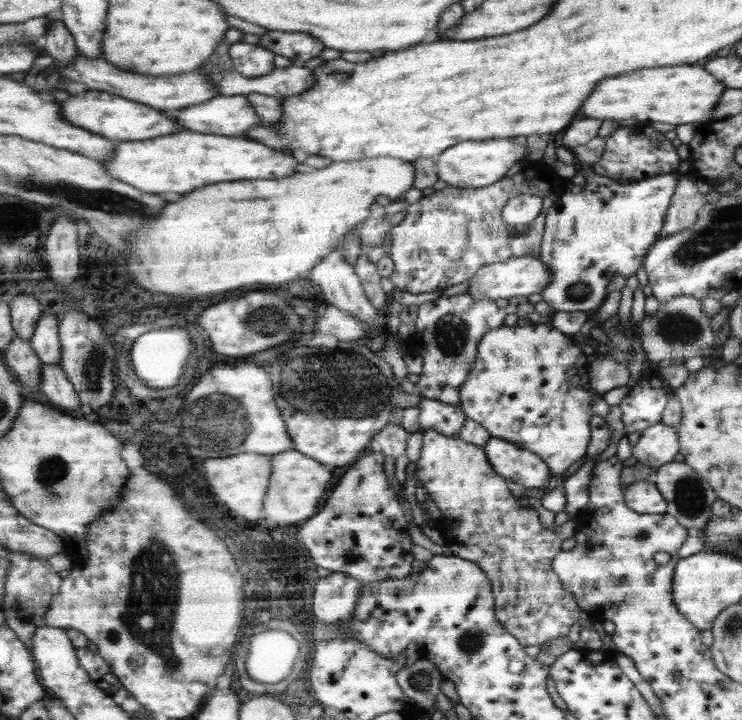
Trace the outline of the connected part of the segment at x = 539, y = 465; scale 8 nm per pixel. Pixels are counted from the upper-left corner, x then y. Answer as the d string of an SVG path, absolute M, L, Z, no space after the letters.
M491 436L484 449L490 464L505 479L526 488L543 488L550 481L552 470L545 460L518 443Z

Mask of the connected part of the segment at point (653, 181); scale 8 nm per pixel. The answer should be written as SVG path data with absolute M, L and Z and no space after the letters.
M579 165L577 172L586 178L583 190L574 194L564 192L556 203L546 213L545 237L542 240L542 252L538 258L552 269L552 282L542 290L542 300L556 311L598 312L610 292L606 291L614 274L625 278L636 274L644 264L646 255L652 249L652 244L659 240L665 225L665 216L669 212L670 198L680 180L680 173L672 171L665 175L654 176L647 180L631 181L630 184L620 184L618 181L600 176L591 170L590 166Z

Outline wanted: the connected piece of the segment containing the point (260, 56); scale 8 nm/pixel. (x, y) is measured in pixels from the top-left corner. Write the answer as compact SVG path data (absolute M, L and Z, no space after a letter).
M231 42L228 50L233 70L250 78L268 75L274 70L274 53L262 45Z

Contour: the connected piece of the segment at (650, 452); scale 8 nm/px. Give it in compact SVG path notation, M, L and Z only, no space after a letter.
M662 422L646 428L635 446L632 446L632 458L638 463L657 469L672 463L676 454L681 452L678 428Z

